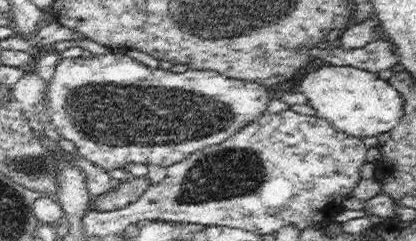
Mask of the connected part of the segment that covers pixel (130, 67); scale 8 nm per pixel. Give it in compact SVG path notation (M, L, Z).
M117 51L105 55L83 54L76 58L61 58L55 67L55 72L50 82L47 84L46 96L51 123L60 132L62 139L71 141L77 147L78 154L82 158L86 158L88 162L93 162L104 170L113 171L114 169L124 169L127 164L155 164L166 170L169 166L185 160L185 158L189 158L191 154L205 148L205 146L215 146L221 144L221 142L225 142L227 138L230 138L237 131L242 130L250 122L257 120L266 112L271 100L271 93L269 92L265 85L258 82L229 78L227 75L219 74L215 71L188 69L185 72L175 73L159 67L153 70L146 64L127 56L125 52Z

